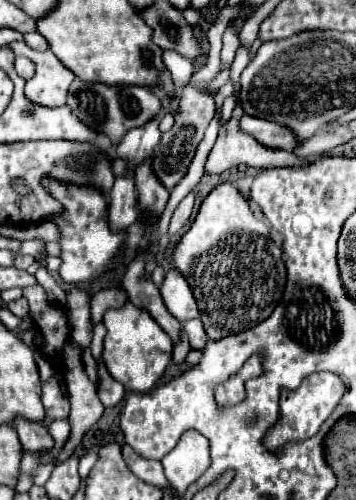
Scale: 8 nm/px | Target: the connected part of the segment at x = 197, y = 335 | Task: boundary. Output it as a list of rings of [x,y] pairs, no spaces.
[[[200,318],[190,320],[190,322],[184,322],[184,324],[182,324],[182,330],[184,330],[184,334],[188,336],[188,340],[190,340],[190,346],[192,346],[192,348],[202,350],[202,348],[206,346],[208,338],[206,338],[206,332],[204,332],[204,328],[202,328]]]

